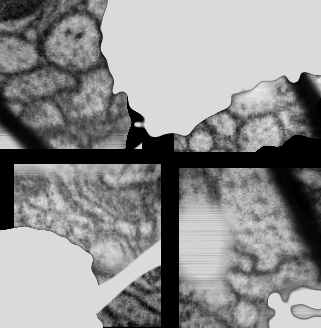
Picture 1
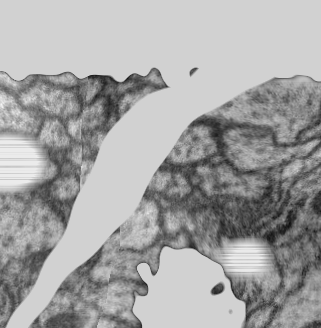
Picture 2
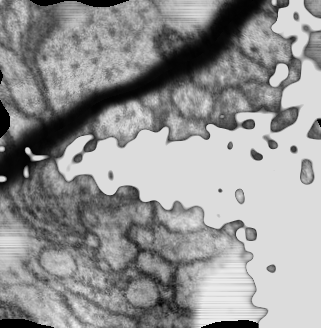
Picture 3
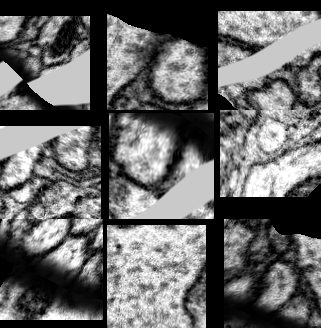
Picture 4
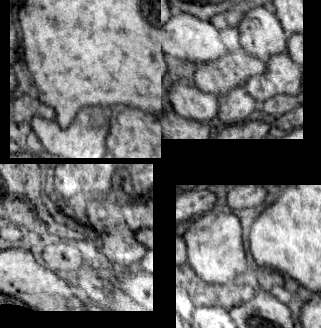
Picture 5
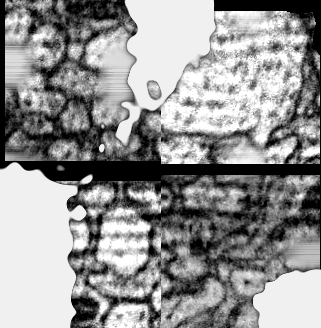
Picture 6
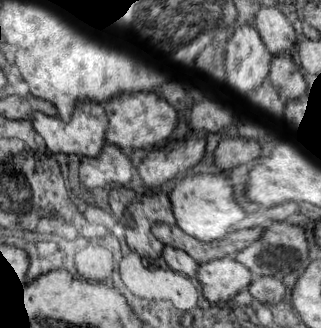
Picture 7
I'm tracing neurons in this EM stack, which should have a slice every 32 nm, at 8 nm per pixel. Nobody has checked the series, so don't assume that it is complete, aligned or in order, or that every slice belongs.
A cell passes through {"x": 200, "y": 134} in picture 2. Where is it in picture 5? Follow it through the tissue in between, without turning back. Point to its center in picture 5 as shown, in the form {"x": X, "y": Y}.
{"x": 134, "y": 137}

